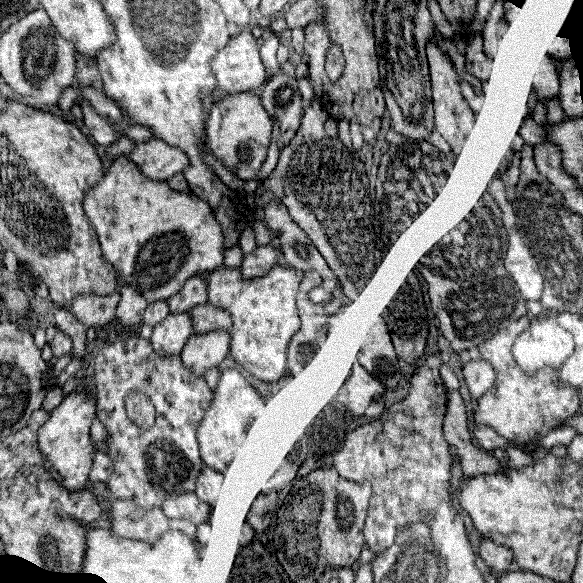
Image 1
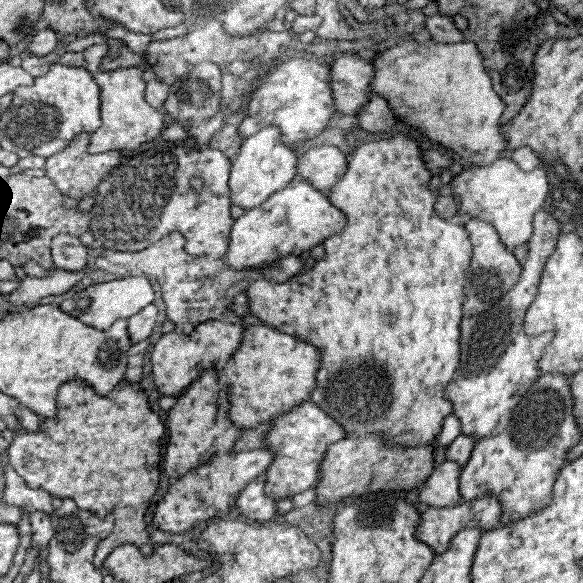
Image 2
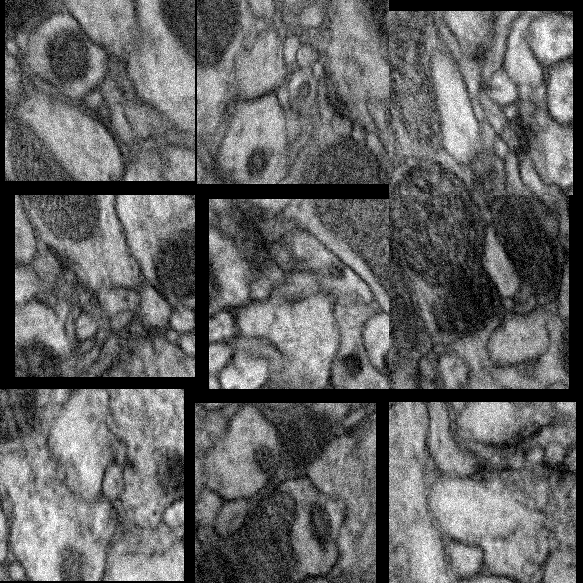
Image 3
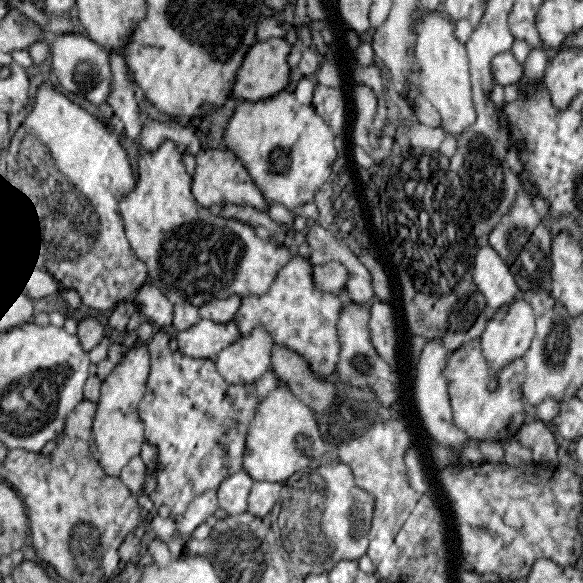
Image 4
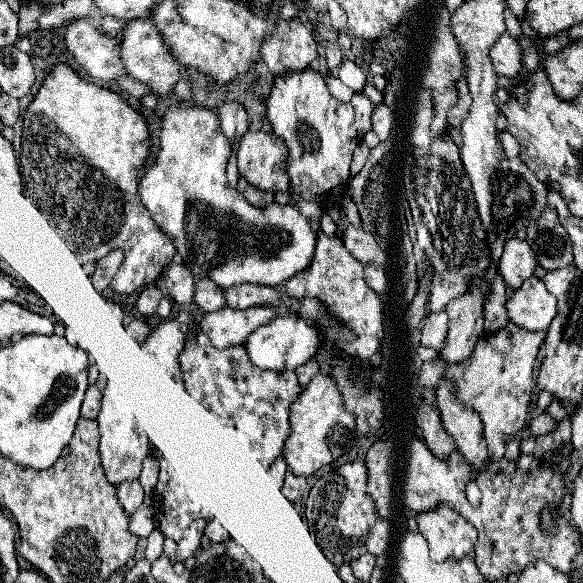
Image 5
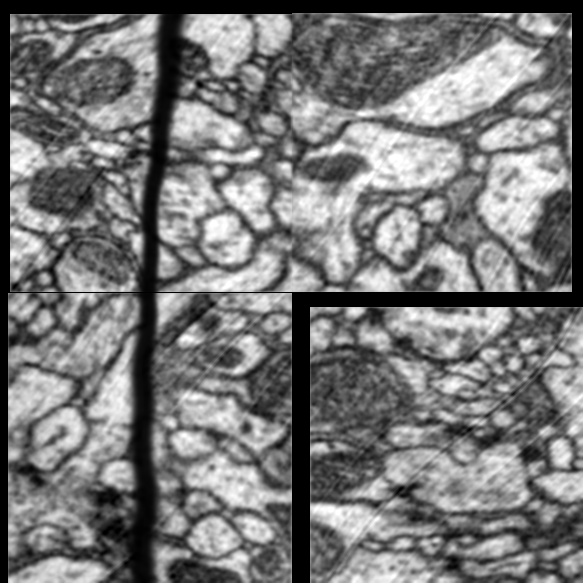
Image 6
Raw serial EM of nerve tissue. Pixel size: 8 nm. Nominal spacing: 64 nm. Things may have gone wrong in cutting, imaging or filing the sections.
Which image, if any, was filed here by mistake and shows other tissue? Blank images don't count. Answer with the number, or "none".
2

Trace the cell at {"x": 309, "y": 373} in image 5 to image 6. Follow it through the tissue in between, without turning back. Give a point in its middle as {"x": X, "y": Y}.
{"x": 190, "y": 256}

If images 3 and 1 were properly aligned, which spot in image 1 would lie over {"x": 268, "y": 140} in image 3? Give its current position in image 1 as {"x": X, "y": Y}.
{"x": 253, "y": 133}

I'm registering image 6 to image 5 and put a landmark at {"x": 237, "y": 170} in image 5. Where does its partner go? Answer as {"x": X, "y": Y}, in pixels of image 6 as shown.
{"x": 393, "y": 201}

